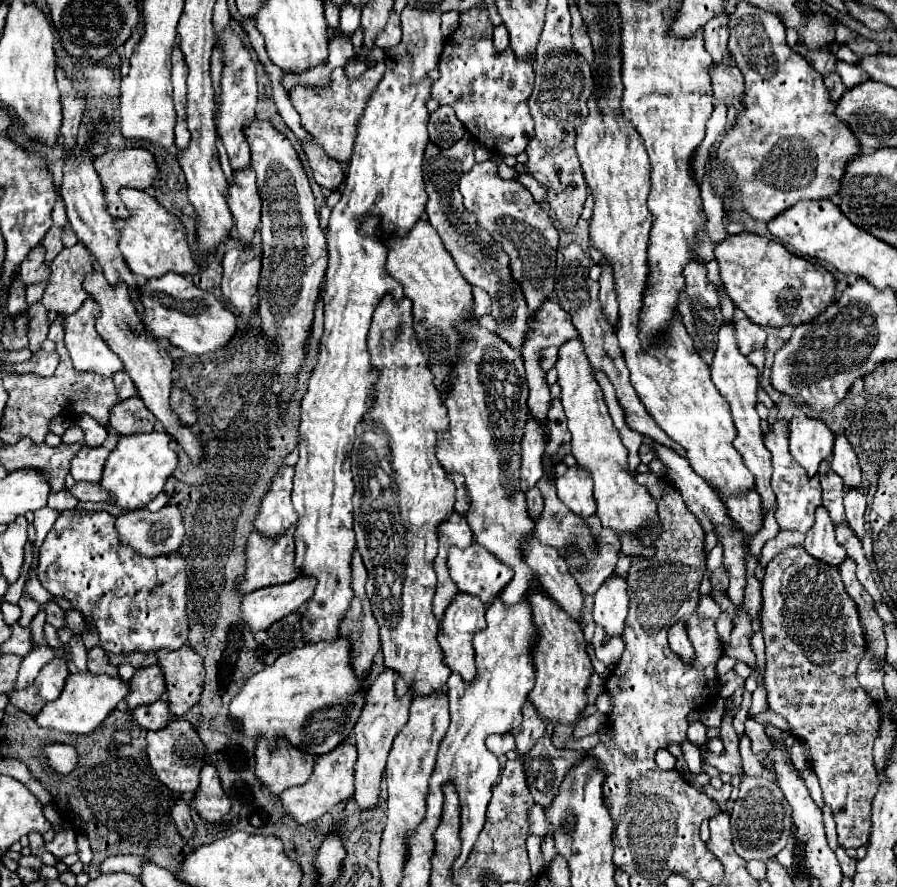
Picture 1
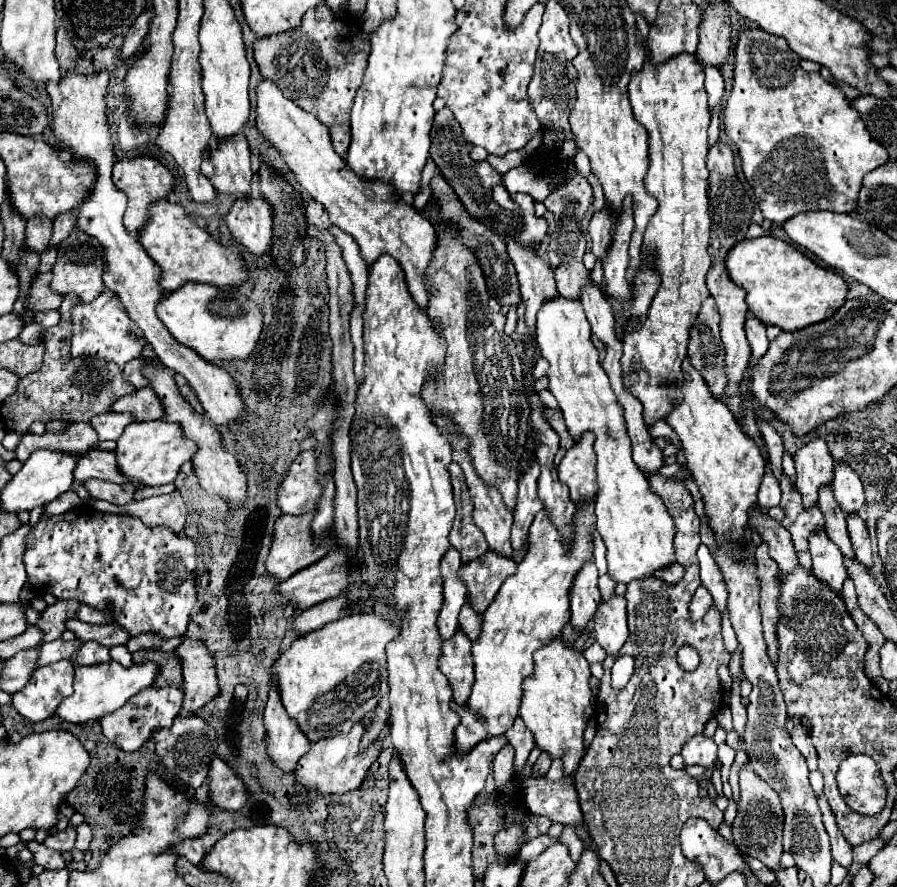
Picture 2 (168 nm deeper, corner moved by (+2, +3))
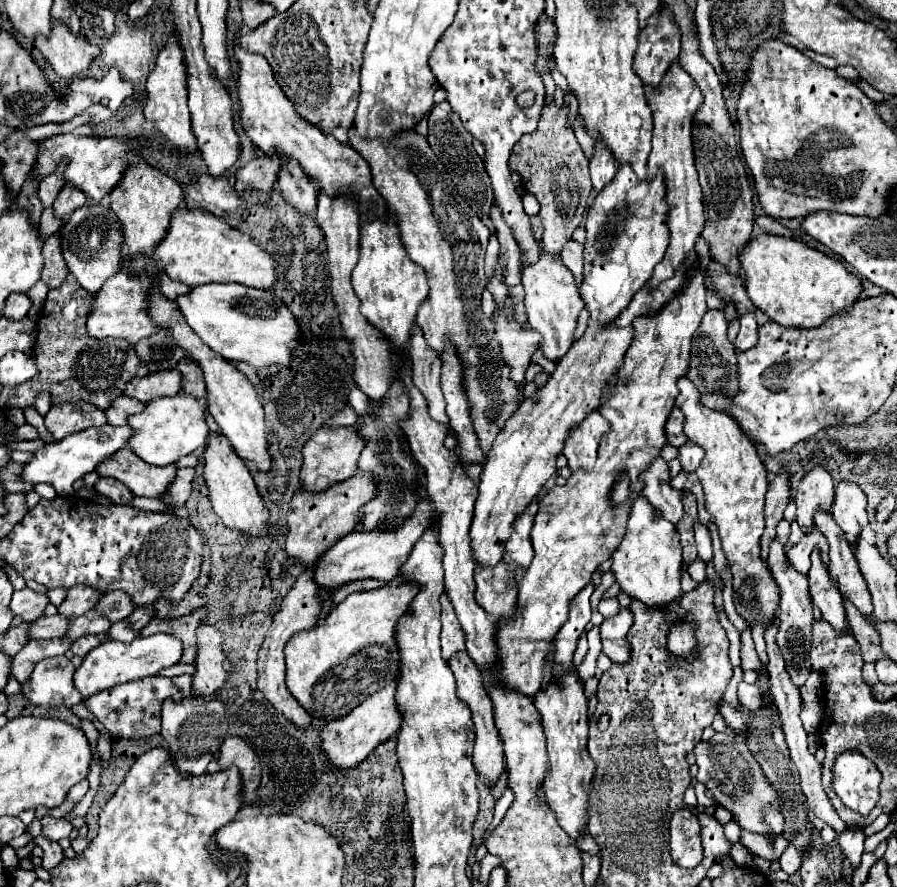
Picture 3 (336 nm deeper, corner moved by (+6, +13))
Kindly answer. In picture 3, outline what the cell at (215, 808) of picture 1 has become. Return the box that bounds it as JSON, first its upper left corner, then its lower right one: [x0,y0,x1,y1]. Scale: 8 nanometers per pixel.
[219,736,261,794]

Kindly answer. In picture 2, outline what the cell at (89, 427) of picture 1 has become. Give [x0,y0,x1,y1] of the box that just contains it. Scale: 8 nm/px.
[91,412,133,440]

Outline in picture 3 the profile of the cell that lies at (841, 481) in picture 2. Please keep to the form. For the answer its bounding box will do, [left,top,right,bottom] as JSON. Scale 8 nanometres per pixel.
[831,482,869,548]

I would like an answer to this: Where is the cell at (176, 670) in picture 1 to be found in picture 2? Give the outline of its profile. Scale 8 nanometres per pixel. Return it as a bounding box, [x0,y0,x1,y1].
[175,638,219,712]

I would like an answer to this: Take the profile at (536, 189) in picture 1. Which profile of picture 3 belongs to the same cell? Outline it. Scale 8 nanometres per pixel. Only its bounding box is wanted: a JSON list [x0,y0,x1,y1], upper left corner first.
[521,194,539,216]

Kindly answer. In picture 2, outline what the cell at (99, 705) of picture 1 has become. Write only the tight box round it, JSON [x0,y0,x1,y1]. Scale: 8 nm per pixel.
[55,662,157,724]

